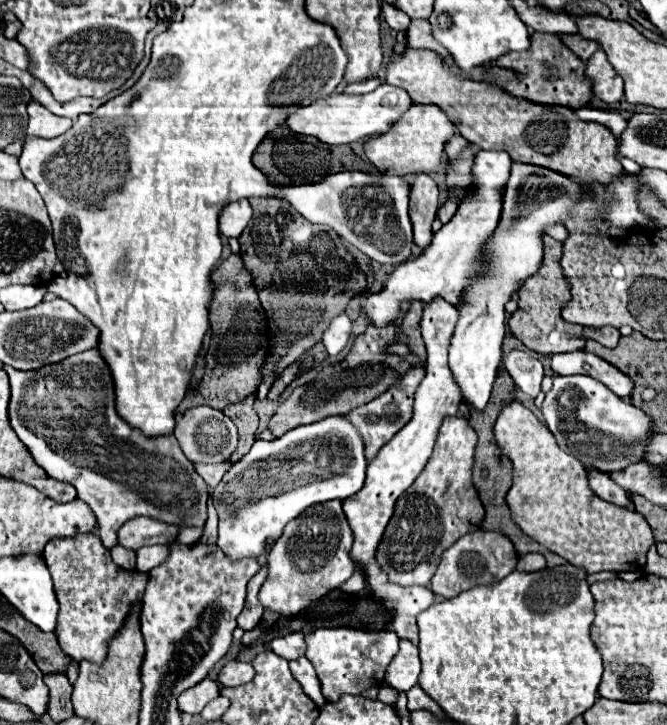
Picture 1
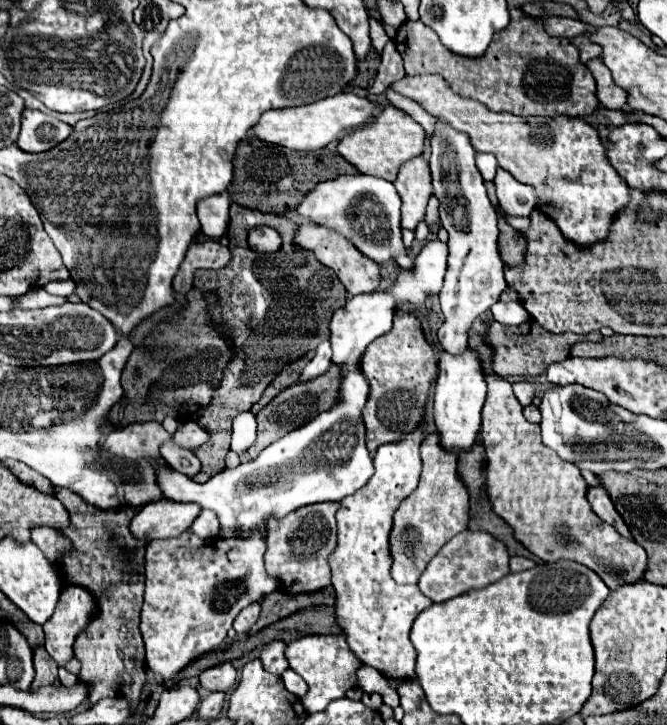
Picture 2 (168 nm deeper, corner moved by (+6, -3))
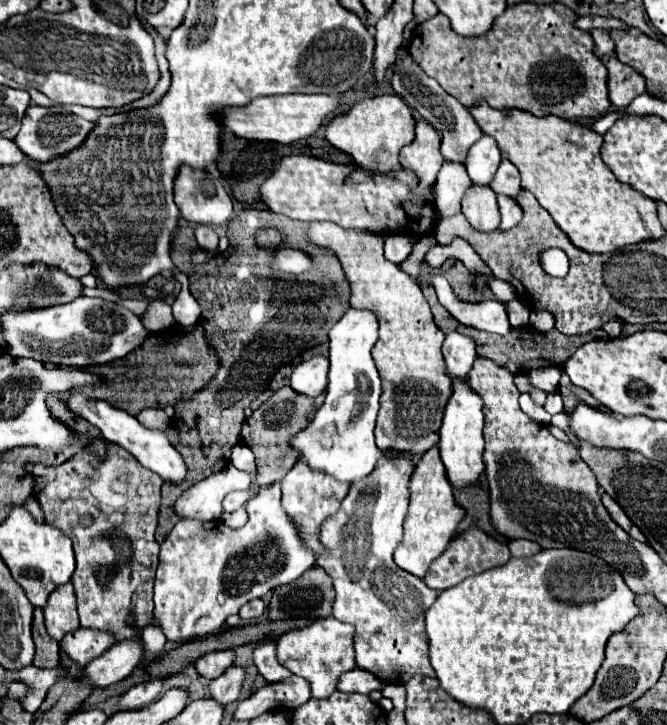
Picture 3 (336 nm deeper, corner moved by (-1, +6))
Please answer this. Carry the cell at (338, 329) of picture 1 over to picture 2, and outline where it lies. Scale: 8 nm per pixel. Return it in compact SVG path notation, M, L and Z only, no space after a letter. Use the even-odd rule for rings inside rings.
M321 341L319 347L315 349L315 357L307 363L307 367L303 369L299 381L311 381L319 375L323 375L329 367L331 367L331 349L329 349L329 341Z

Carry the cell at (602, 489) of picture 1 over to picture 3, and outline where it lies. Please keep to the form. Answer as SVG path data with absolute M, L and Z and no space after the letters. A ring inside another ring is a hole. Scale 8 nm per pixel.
M608 494L602 496L602 504L606 506L608 514L612 516L612 520L614 520L620 528L624 528L632 538L636 538L636 540L640 540L640 542L646 542L646 536L640 532L640 528L636 528L636 526L630 522L630 518L624 514L624 510L622 510Z

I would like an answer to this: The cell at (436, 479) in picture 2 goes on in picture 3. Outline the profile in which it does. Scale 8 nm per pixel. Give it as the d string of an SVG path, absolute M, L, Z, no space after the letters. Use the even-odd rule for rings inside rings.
M432 448L420 458L420 462L412 472L412 480L408 488L410 488L408 490L410 506L404 520L404 538L394 552L394 560L402 570L418 578L424 578L432 560L436 560L446 550L450 538L456 532L458 522L464 518L464 510L460 510L460 506L454 502L452 486L446 478L446 468L440 460L438 448Z

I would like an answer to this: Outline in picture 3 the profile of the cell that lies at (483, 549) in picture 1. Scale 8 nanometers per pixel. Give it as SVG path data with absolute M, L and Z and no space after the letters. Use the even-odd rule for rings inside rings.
M472 526L472 528L468 528L466 532L462 532L460 536L456 536L456 538L448 544L446 552L432 562L432 566L430 566L430 570L428 570L426 578L424 578L424 582L426 582L432 590L442 592L442 590L446 590L446 588L452 588L452 586L456 586L456 584L460 584L460 582L462 582L464 578L468 578L468 576L474 576L474 574L480 574L480 572L484 572L484 570L502 566L502 564L506 564L508 560L510 560L510 550L508 550L508 546L506 546L504 542L494 540L494 538L490 538L488 534L484 534L480 528Z

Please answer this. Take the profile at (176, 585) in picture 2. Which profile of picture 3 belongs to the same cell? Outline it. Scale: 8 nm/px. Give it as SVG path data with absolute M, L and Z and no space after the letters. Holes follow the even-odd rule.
M280 480L272 482L258 490L257 497L246 504L248 522L242 528L228 528L220 520L202 522L202 520L180 520L168 538L160 546L160 564L156 572L156 584L154 584L154 618L160 622L164 634L168 640L192 640L202 638L214 632L220 632L226 616L238 614L240 606L262 598L270 590L282 584L290 584L292 580L300 578L308 568L314 566L316 556L304 548L304 542L300 540L300 534L296 532L296 524L292 524L292 518L284 512L280 498Z

